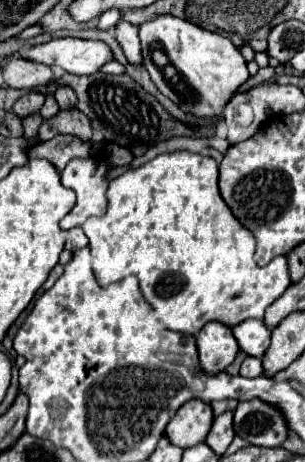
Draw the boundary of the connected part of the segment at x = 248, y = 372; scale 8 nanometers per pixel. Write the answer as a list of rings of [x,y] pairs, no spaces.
[[[247,356],[241,364],[241,376],[247,376],[247,378],[257,378],[263,374],[263,364],[259,358],[253,358],[253,356]]]

